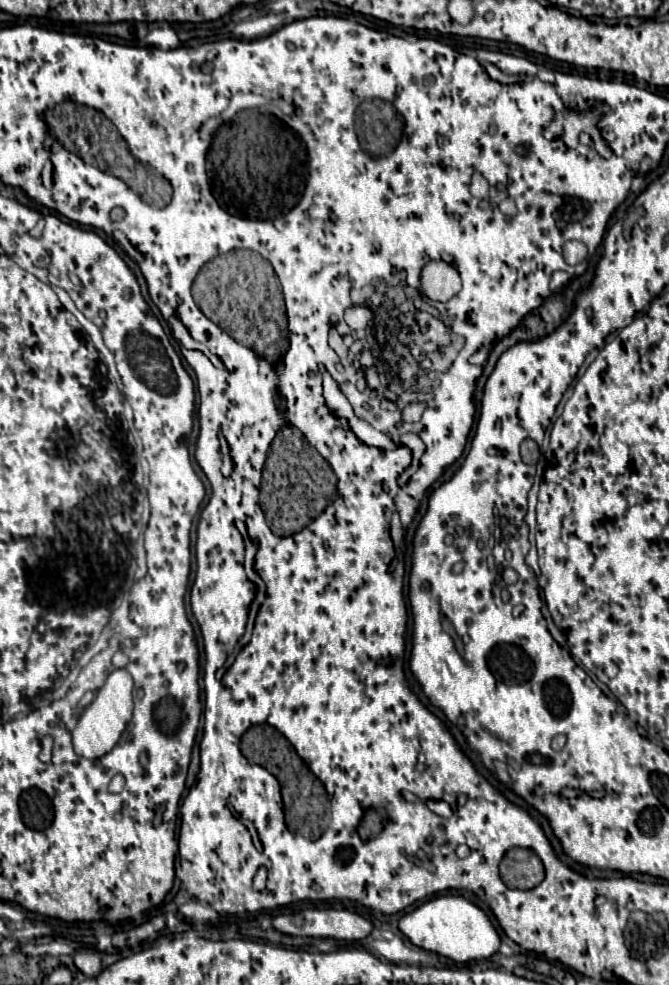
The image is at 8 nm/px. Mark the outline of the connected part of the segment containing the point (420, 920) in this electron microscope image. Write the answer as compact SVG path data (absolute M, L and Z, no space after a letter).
M461 896L433 898L399 920L399 930L419 948L447 956L455 962L489 958L499 950L499 936L487 914Z

